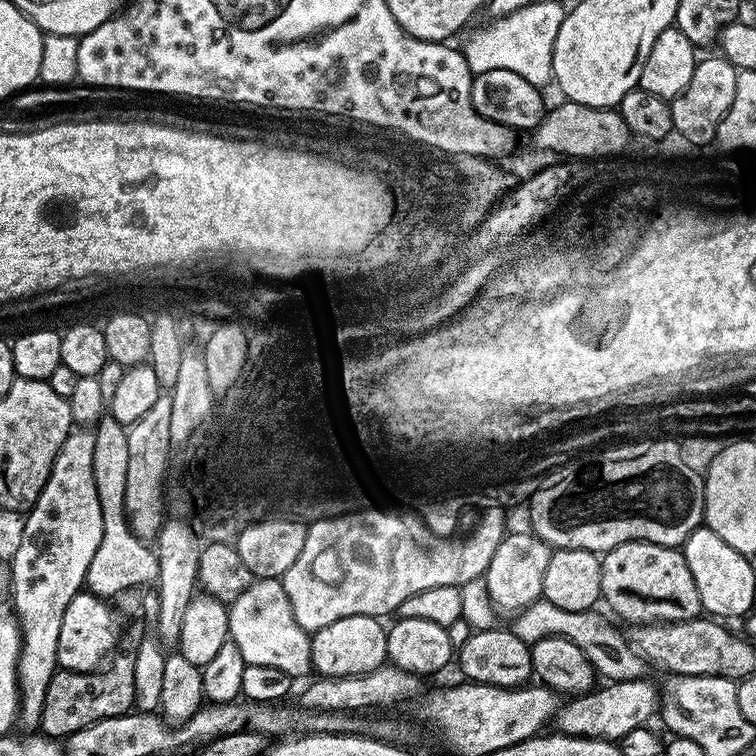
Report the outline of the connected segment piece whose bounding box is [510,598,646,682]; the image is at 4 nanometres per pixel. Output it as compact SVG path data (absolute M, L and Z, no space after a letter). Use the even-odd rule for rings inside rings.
M546 599L535 600L528 608L523 608L515 613L510 630L518 638L522 638L529 646L542 638L561 636L584 652L584 656L592 663L592 667L605 681L614 680L639 680L645 675L646 661L632 649L628 637L623 631L619 632L604 616L599 616L599 611L567 612L558 610ZM605 676L605 677L604 677Z

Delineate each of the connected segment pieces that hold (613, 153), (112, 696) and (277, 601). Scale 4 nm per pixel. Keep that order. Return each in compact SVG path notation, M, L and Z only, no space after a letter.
M560 102L557 108L549 107L534 130L535 147L559 152L564 158L616 158L630 141L628 127L619 111L611 108L591 108L571 102Z
M117 655L103 670L94 672L57 671L49 684L42 713L40 724L43 735L67 738L102 718L124 716L127 712L133 711L136 703L135 662L131 655L119 656Z
M253 579L252 585L242 594L238 594L238 598L233 604L227 605L227 609L228 635L231 643L236 644L238 650L242 650L245 664L275 666L278 670L286 670L286 674L293 678L299 678L313 671L311 635L294 618L294 610L290 608L290 598L286 598L286 590L279 579Z

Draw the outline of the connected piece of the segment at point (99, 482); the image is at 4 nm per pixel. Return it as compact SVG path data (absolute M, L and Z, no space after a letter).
M110 414L97 421L94 446L94 474L96 488L103 510L103 536L90 568L85 585L100 599L113 599L128 588L153 585L159 576L157 551L133 531L125 510L126 477L129 470L129 438L125 425Z

